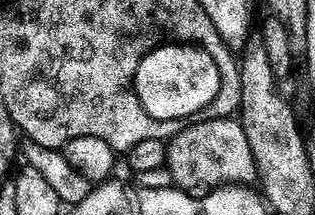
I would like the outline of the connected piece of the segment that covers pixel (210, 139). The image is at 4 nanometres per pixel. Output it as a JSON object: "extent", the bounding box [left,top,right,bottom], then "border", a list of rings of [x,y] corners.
{"extent":[165,117,256,189],"border":[[[233,117],[202,118],[202,123],[193,123],[190,127],[182,126],[165,148],[165,164],[174,184],[181,189],[205,187],[213,189],[229,183],[247,183],[256,176],[255,163],[252,159],[249,141],[243,124]]]}

